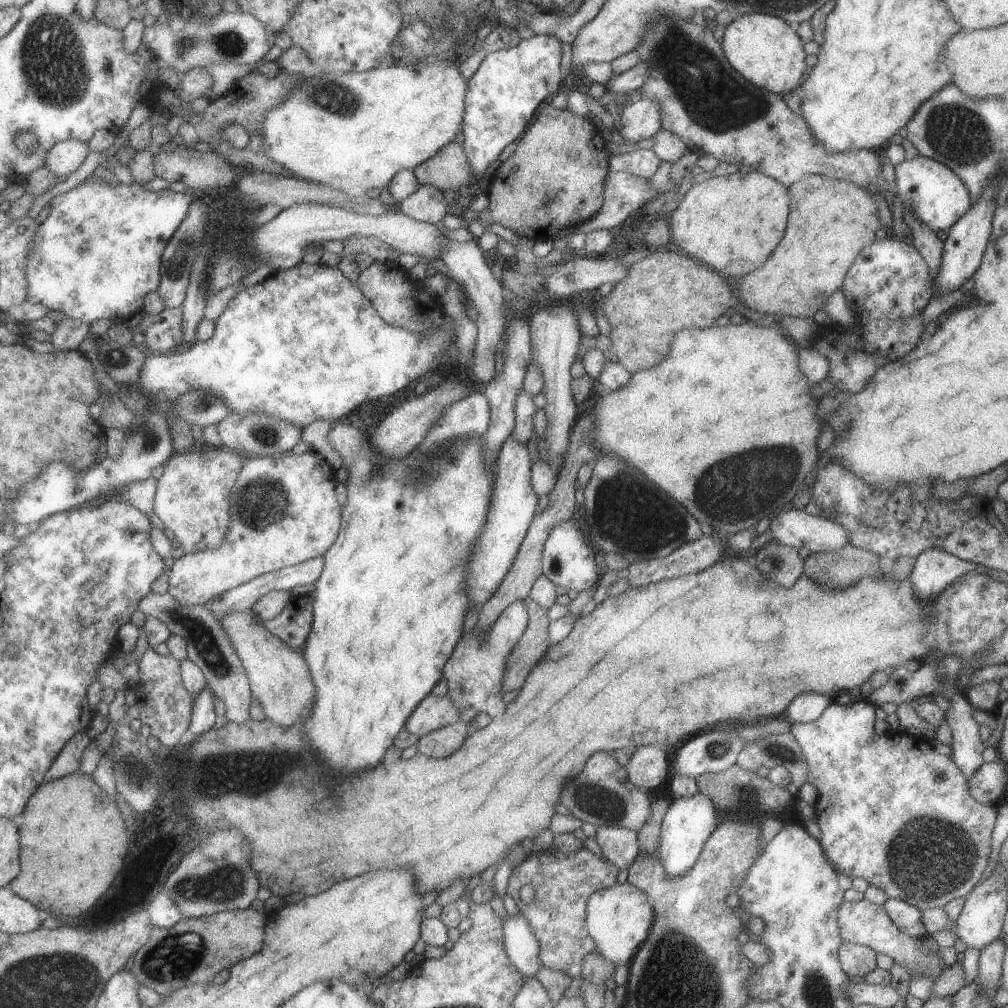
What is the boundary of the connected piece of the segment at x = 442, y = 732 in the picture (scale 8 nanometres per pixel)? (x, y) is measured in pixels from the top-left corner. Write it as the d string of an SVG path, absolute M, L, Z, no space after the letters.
M462 721L455 722L429 732L417 740L417 754L429 756L429 758L447 758L451 756L460 744L467 738L469 728Z

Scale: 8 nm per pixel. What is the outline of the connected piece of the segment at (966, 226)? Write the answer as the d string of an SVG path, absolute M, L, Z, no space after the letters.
M994 177L990 181L990 184L982 191L978 200L974 203L972 202L967 212L949 229L948 237L943 243L941 262L934 278L935 297L943 298L952 290L957 290L968 278L972 278L972 274L980 265L991 234L995 196L993 184L995 179L998 179L998 177Z

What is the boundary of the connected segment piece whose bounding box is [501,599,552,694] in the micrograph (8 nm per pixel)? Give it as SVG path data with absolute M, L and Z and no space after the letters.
M524 599L523 602L527 608L528 622L525 631L507 656L501 680L501 694L513 690L519 691L530 671L552 645L548 636L549 620L546 611L539 608L533 600Z

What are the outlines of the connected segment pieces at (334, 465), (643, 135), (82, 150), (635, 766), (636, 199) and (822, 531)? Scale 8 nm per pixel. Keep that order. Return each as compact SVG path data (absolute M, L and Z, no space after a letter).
M313 420L302 429L300 440L303 444L307 444L309 452L316 453L323 458L324 462L327 462L329 468L336 470L343 462L327 440L327 432L331 426L332 424L327 420Z
M647 98L633 99L632 104L627 104L621 110L617 133L623 138L624 144L635 144L648 139L661 126L659 104Z
M67 140L55 144L45 154L45 169L56 177L72 174L80 168L90 150L87 142Z
M643 746L634 752L624 769L631 784L641 790L655 790L667 780L669 755L666 749L656 746Z
M607 172L603 182L603 202L600 212L593 216L592 229L610 229L619 225L631 212L657 196L658 191L649 186L648 180L627 172Z
M787 508L787 512L779 512L768 526L771 530L772 540L791 548L807 548L809 552L835 552L841 550L845 544L849 544L845 528L833 520L827 520L820 516L811 516L804 510Z

